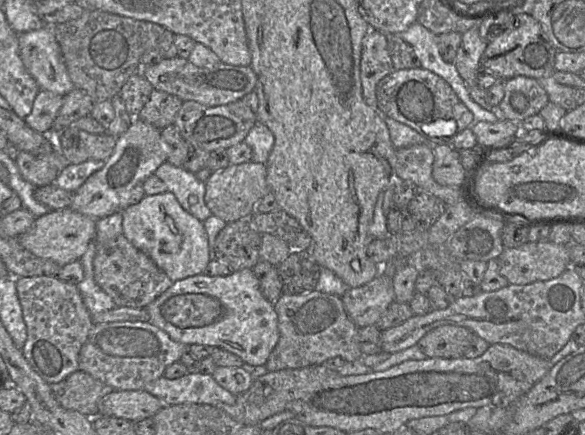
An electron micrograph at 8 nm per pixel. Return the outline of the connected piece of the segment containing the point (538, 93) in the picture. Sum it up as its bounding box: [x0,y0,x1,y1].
[496,76,548,124]

